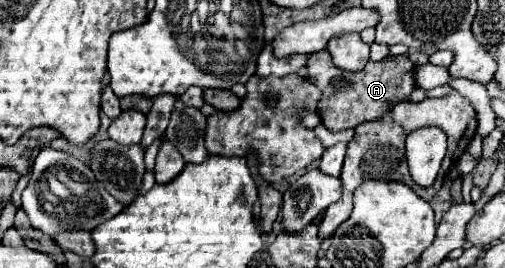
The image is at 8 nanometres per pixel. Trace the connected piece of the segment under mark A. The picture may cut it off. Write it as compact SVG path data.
M327 50L309 54L305 64L307 78L321 90L321 100L317 104L321 122L327 130L339 132L345 128L357 128L361 122L377 120L381 114L389 112L391 106L409 98L415 90L415 66L407 56L385 58L381 62L367 62L365 70L357 74L345 74L337 70L329 58Z

